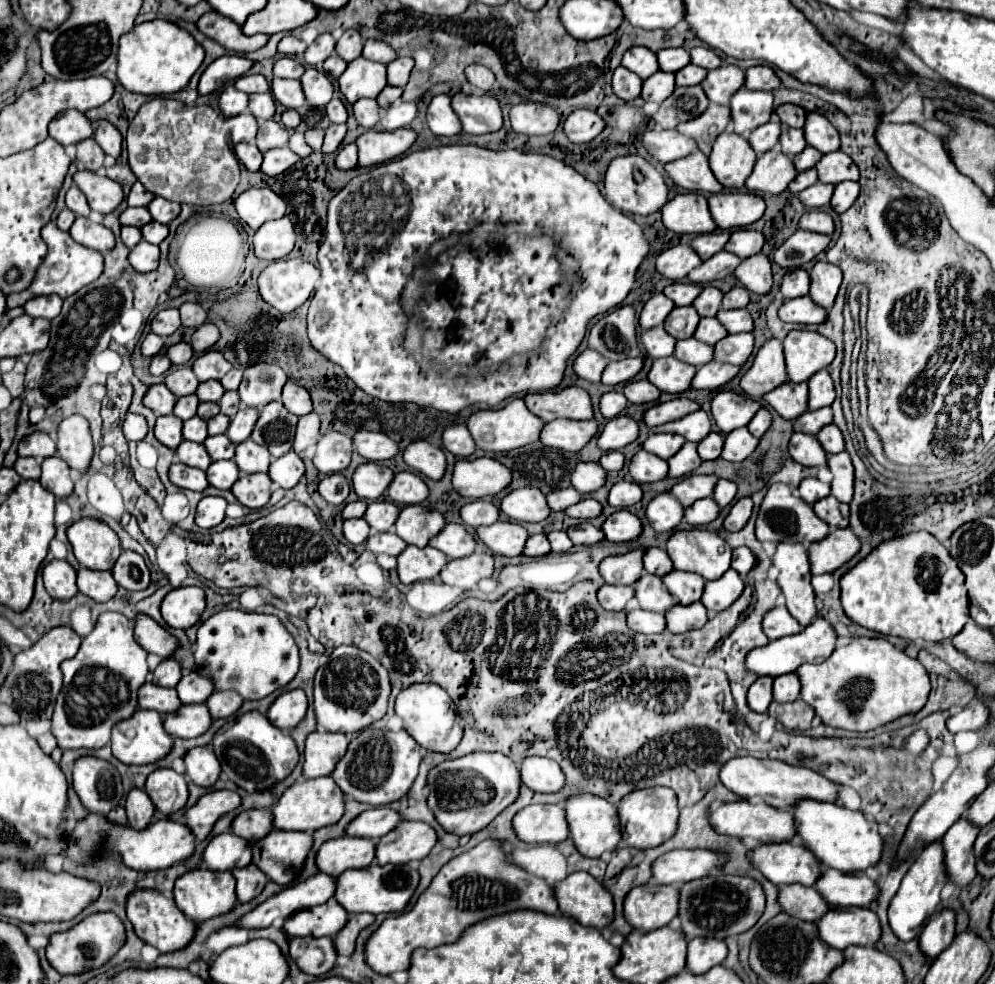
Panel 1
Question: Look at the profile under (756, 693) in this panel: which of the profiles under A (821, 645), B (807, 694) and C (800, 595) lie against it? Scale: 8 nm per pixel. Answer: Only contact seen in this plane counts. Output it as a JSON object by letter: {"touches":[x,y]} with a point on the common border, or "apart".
{"A":{"touches":[766,675]},"B":"apart","C":"apart"}

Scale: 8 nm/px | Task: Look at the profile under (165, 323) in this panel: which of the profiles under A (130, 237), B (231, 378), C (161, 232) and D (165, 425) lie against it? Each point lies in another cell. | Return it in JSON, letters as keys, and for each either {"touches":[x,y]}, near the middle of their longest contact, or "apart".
{"A":"apart","B":"apart","C":"apart","D":"apart"}

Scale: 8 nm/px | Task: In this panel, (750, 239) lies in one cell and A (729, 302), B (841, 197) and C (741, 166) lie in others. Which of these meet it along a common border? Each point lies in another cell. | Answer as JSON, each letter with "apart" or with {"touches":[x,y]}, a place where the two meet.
{"A":"apart","B":"apart","C":"apart"}

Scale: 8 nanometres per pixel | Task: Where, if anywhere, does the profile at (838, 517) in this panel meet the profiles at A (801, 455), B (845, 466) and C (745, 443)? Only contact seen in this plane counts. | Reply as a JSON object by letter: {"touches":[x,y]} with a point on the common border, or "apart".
{"A":"apart","B":{"touches":[839,500]},"C":"apart"}

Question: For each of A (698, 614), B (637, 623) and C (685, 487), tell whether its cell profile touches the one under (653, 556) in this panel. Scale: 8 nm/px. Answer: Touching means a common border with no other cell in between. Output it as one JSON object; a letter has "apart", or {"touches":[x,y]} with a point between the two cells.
{"A":"apart","B":"apart","C":"apart"}

